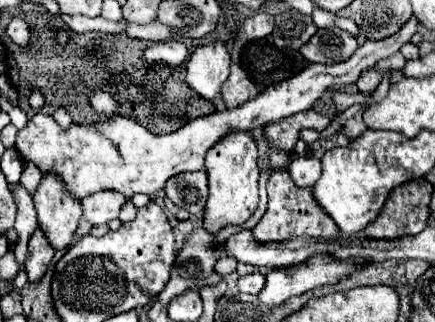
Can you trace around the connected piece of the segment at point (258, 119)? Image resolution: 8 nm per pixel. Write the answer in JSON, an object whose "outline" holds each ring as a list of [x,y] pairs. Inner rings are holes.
{"outline":[[[412,17],[396,35],[382,41],[366,41],[362,47],[356,49],[356,53],[350,59],[342,63],[330,67],[308,65],[308,69],[300,71],[298,75],[266,87],[260,93],[260,97],[236,109],[216,111],[212,115],[204,115],[200,119],[188,121],[184,127],[180,127],[174,133],[152,135],[148,129],[122,115],[110,117],[104,123],[96,123],[90,127],[72,125],[70,129],[64,131],[50,115],[38,113],[28,121],[28,125],[22,131],[18,131],[16,149],[24,161],[36,163],[44,173],[46,171],[58,173],[68,185],[68,191],[78,199],[102,189],[120,191],[126,197],[132,197],[134,193],[154,195],[164,189],[164,183],[170,177],[184,171],[204,169],[204,157],[208,149],[212,149],[216,141],[222,141],[228,133],[254,131],[270,121],[278,121],[282,117],[310,109],[316,103],[316,99],[320,99],[322,93],[328,91],[330,87],[356,83],[358,75],[364,69],[370,69],[378,61],[398,53],[402,45],[406,45],[416,31],[418,31],[418,21]]]}

